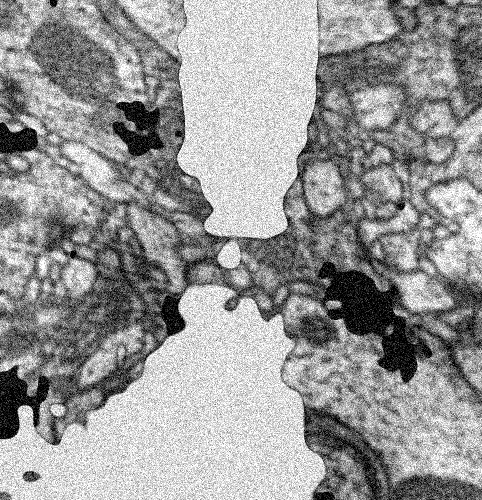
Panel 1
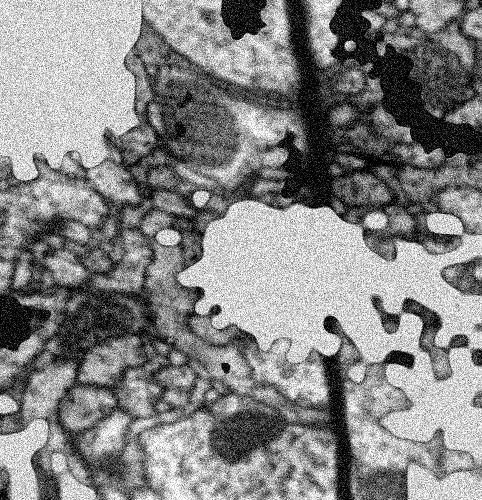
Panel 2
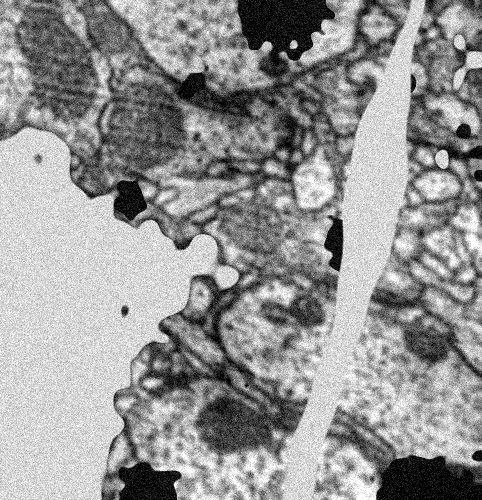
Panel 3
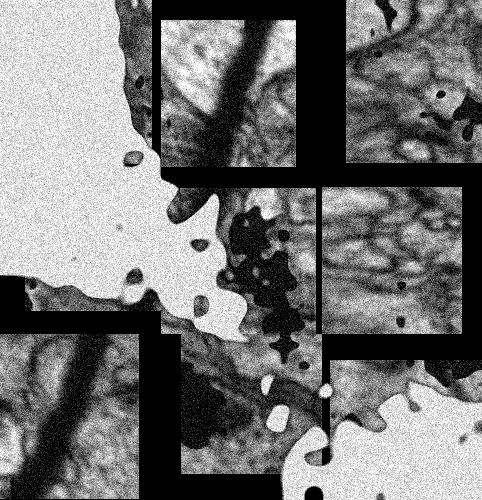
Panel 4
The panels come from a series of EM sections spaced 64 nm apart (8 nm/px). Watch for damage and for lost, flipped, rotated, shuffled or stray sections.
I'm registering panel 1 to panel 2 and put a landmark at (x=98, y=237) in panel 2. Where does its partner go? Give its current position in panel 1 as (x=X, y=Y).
(x=98, y=235)

